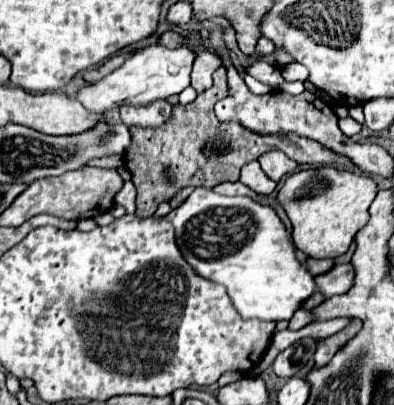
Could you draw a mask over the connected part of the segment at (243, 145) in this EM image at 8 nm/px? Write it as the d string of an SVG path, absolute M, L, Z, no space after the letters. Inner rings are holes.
M219 67L215 73L213 73L213 87L199 93L197 99L189 105L175 105L173 107L173 113L171 113L171 119L165 121L161 127L135 127L131 125L129 131L131 131L131 145L127 147L125 151L125 163L127 163L127 169L131 171L131 181L137 189L137 211L135 215L141 215L141 217L149 217L155 213L157 205L163 203L163 201L171 201L183 187L187 185L193 185L193 187L215 187L219 183L225 183L225 181L237 181L239 179L239 171L243 165L259 159L259 155L267 153L267 151L283 151L285 155L289 155L293 161L297 161L299 165L329 165L329 163L335 163L339 167L345 167L345 169L351 169L353 163L341 155L335 155L333 151L327 151L325 147L319 147L319 143L307 139L307 137L299 137L295 133L277 133L277 135L257 135L253 131L247 131L241 123L237 121L219 121L213 113L213 105L229 95L229 87L227 87L227 71L225 67Z

